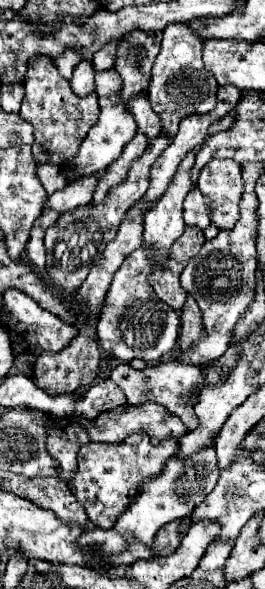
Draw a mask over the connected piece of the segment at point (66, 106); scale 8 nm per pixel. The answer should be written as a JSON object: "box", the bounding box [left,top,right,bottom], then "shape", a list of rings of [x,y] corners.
{"box":[20,56,98,164],"shape":[[[36,56],[28,64],[24,78],[24,100],[20,108],[20,118],[34,126],[34,144],[32,156],[36,164],[66,164],[76,158],[84,136],[98,120],[98,96],[92,92],[86,98],[80,98],[72,92],[70,82],[64,80],[50,56]]]}

